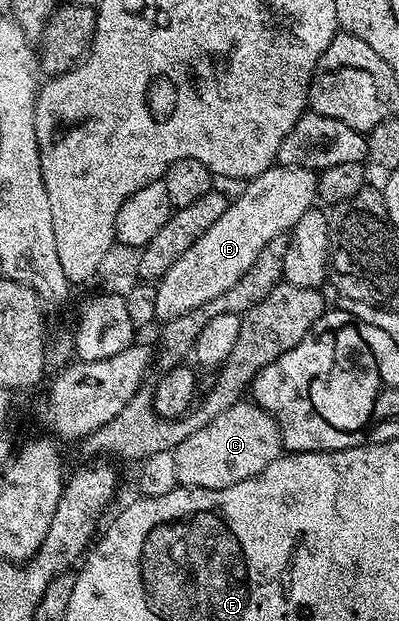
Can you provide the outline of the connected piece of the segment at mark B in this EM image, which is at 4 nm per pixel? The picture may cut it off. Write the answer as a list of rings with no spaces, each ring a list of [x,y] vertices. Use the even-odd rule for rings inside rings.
[[[278,164],[263,171],[258,177],[252,178],[246,184],[249,186],[237,198],[233,197],[228,202],[223,215],[219,216],[219,219],[212,223],[199,239],[195,239],[187,251],[175,259],[170,270],[163,275],[160,281],[156,282],[154,292],[156,320],[164,323],[187,315],[193,309],[215,299],[216,296],[223,295],[229,287],[234,286],[246,274],[248,267],[258,258],[259,251],[262,251],[267,243],[288,234],[293,225],[299,223],[301,216],[308,209],[314,208],[317,201],[317,179],[318,174],[314,170]]]

